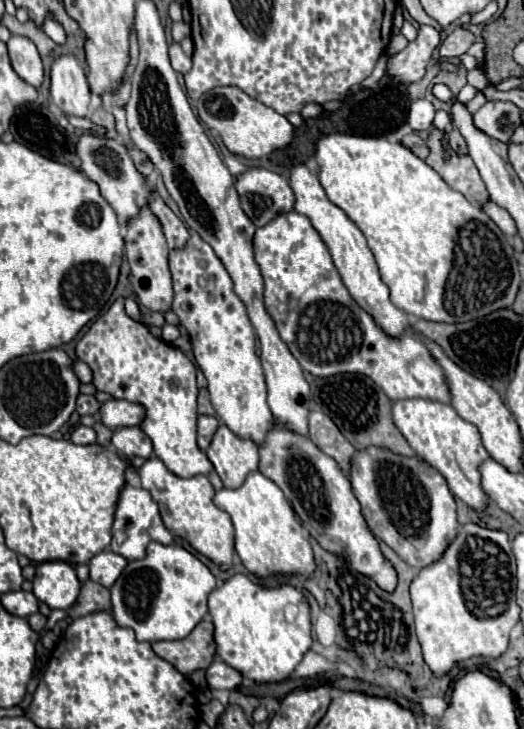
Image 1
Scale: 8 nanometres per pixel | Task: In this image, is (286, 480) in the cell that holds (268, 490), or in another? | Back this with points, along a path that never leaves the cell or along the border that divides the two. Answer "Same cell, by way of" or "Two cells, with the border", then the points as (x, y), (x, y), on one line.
Two cells, with the border (259, 470), (262, 475), (271, 479), (280, 487), (310, 537)

